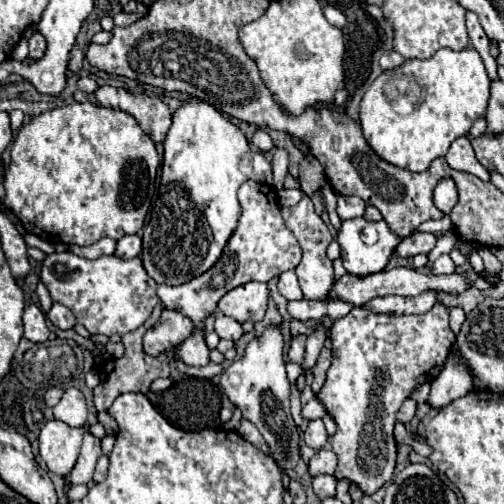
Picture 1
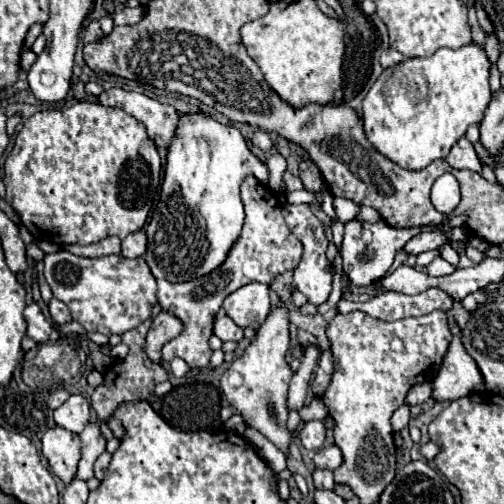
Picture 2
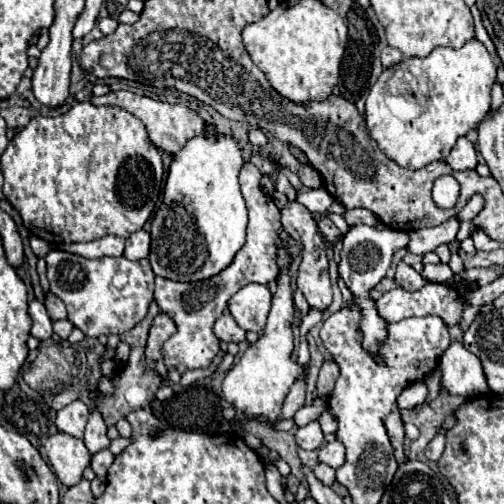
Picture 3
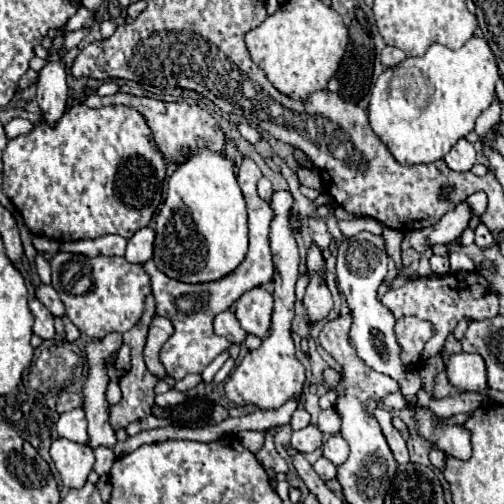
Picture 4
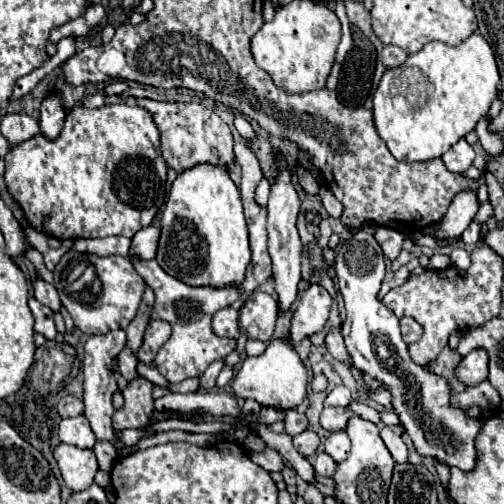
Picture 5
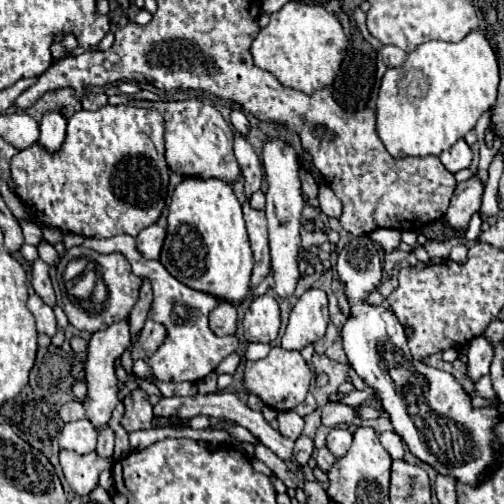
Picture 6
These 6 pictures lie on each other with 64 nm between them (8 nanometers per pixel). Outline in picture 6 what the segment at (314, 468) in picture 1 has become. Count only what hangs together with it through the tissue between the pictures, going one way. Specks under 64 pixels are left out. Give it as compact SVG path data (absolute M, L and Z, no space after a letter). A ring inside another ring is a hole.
M338 426L338 428L332 428L328 438L326 438L326 446L330 448L330 452L336 456L336 458L342 458L348 448L352 444L352 434L348 432L346 426Z

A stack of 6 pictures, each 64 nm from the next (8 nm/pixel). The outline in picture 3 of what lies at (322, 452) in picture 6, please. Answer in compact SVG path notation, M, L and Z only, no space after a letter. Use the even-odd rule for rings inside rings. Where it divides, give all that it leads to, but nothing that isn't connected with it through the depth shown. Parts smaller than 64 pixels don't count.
M316 464L316 468L314 468L314 474L316 474L316 478L318 480L322 480L326 486L330 486L332 482L334 482L334 470L332 468L328 468L328 464Z

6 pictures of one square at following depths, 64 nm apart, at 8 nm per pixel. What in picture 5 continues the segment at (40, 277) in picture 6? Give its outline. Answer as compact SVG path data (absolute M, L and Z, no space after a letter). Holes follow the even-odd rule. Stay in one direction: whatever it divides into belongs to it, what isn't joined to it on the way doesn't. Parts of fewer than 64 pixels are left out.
M40 276L34 280L34 296L38 298L38 302L42 302L44 306L48 306L50 310L60 310L60 298L58 298L58 292L52 284L44 282Z

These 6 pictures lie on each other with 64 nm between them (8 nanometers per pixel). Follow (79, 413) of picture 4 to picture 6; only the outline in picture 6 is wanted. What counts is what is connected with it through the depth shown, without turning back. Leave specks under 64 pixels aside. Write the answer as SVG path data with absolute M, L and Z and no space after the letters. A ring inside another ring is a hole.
M90 420L68 422L60 432L60 448L72 450L76 454L88 454L96 450L96 428Z

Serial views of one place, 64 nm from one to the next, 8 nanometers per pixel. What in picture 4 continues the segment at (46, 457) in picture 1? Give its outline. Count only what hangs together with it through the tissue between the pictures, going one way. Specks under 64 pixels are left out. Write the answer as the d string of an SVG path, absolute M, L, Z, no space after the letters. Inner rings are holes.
M58 438L50 446L50 456L62 484L68 488L82 488L94 470L94 452L84 444Z

